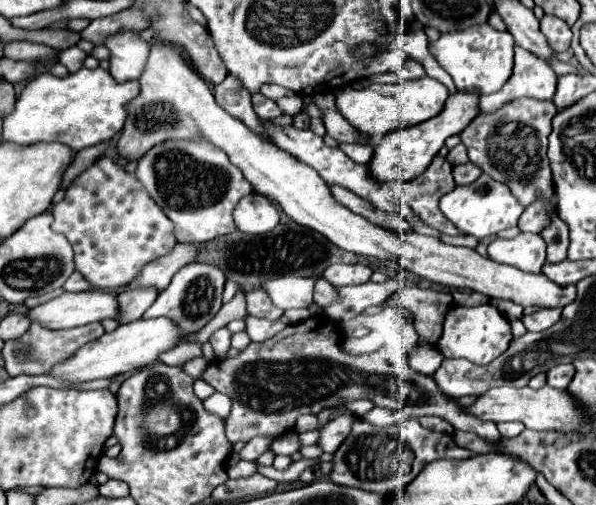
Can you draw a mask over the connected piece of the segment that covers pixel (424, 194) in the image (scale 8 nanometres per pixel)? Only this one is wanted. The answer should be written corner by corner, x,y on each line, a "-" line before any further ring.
435,157
433,163
415,179
407,181
407,187
397,197
401,207
409,207
425,225
445,233
445,235
459,235
455,227
443,217
437,203
441,195
455,187
451,165
443,157

